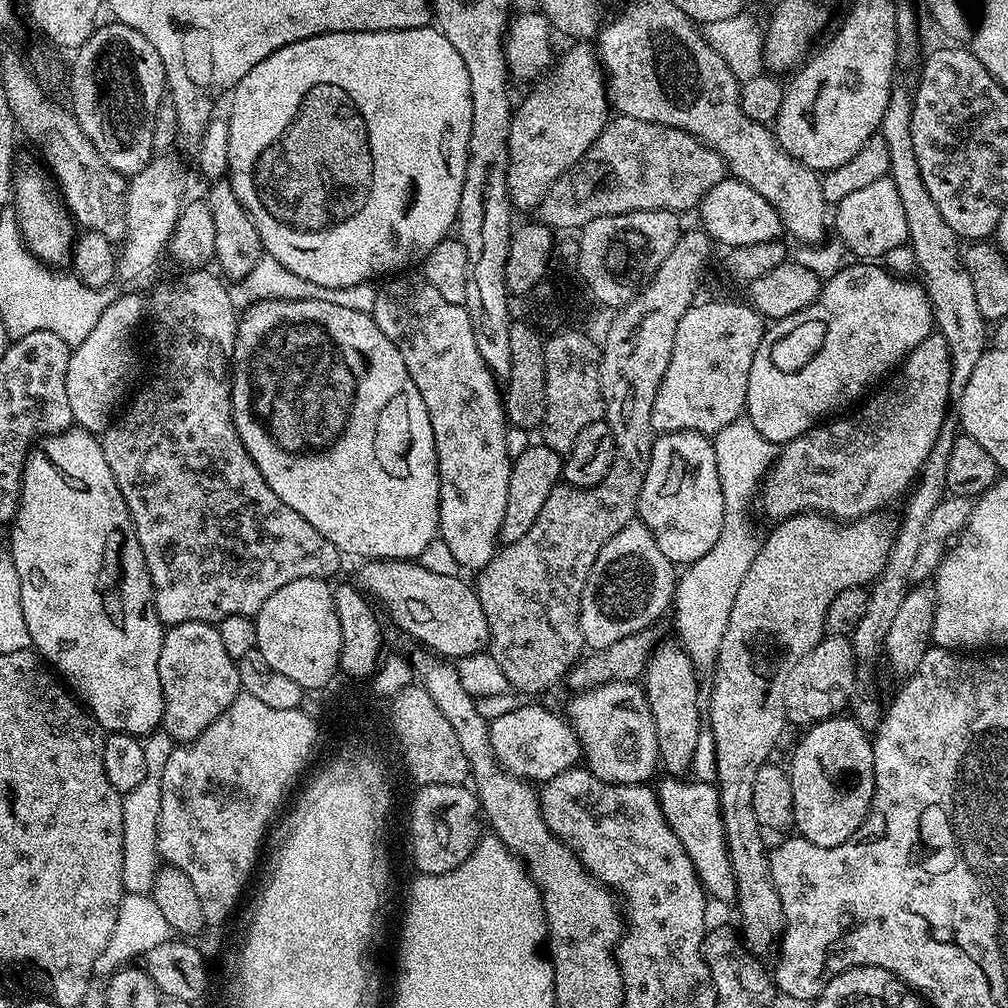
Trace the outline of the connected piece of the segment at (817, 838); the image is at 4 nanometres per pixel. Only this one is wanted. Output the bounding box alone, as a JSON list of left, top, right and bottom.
[792,714,874,848]

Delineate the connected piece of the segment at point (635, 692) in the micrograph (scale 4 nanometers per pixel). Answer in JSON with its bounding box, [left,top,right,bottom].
[566,680,660,784]

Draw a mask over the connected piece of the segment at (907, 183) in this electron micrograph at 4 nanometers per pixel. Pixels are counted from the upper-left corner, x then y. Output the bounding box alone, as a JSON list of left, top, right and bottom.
[878,86,990,398]

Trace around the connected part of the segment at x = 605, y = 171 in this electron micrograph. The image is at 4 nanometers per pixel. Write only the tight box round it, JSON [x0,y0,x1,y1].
[534,115,726,230]

